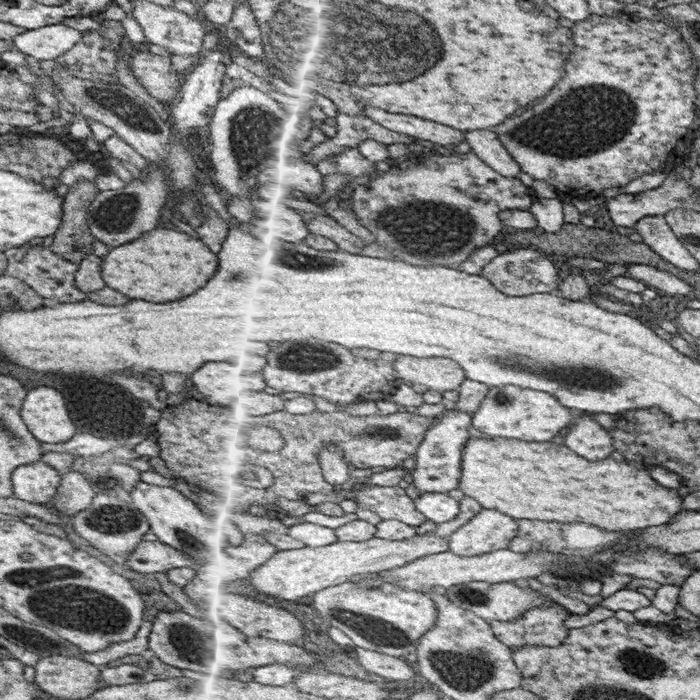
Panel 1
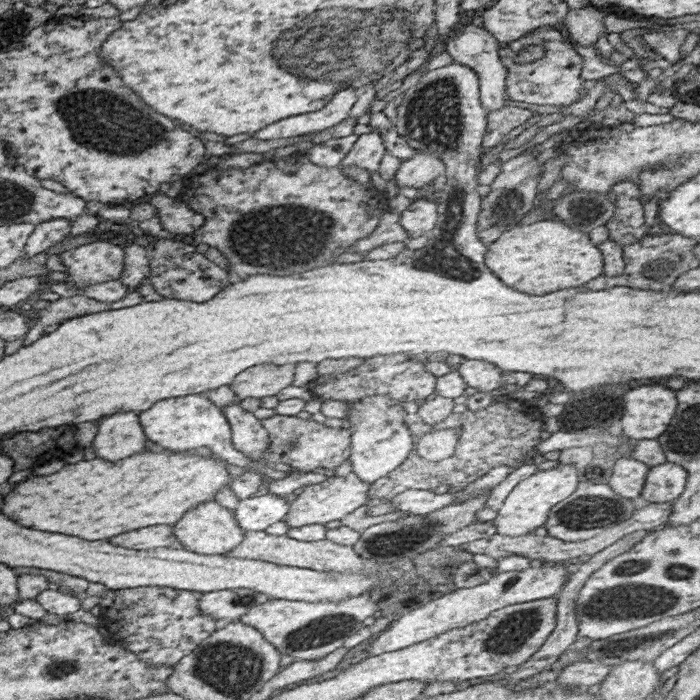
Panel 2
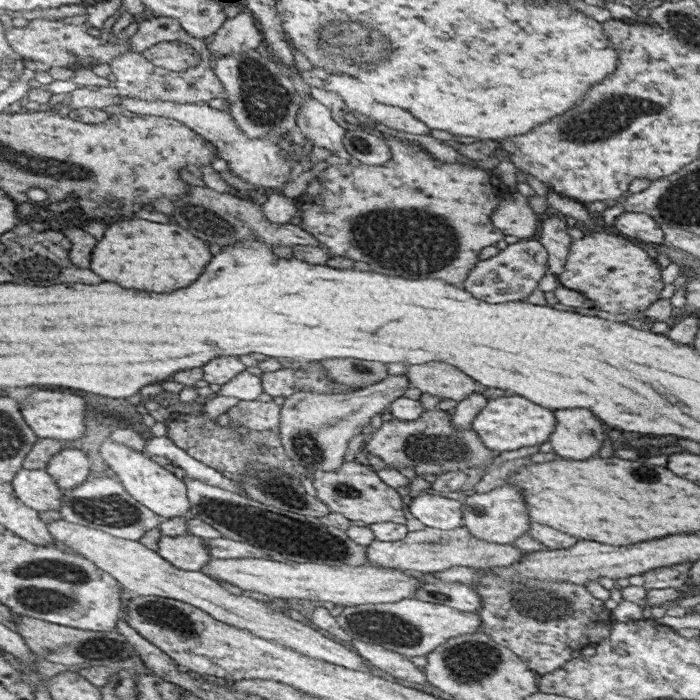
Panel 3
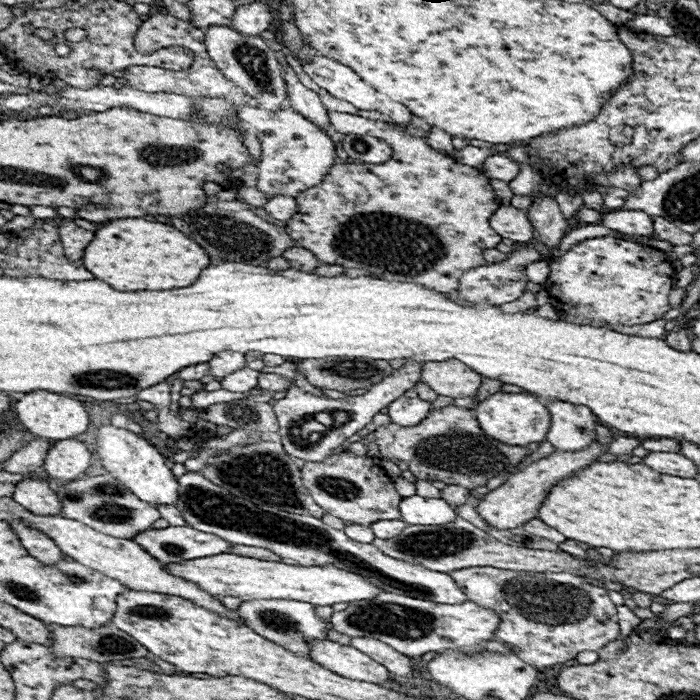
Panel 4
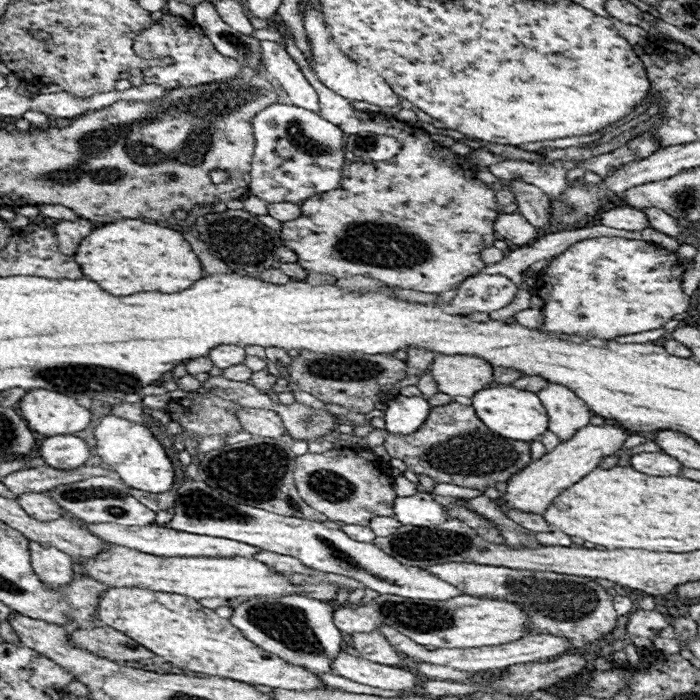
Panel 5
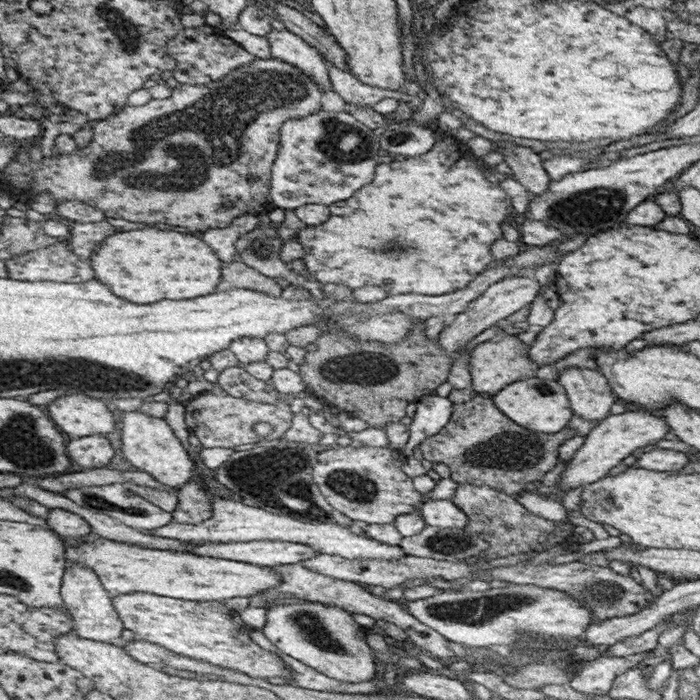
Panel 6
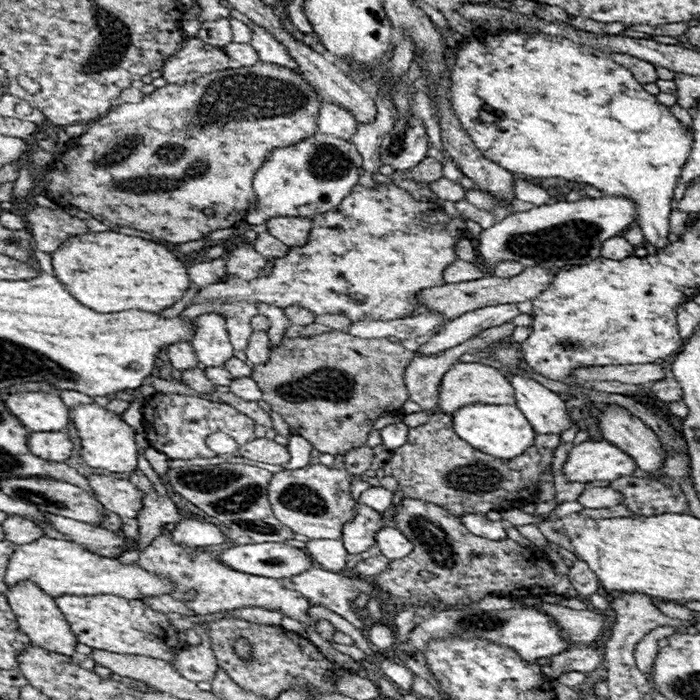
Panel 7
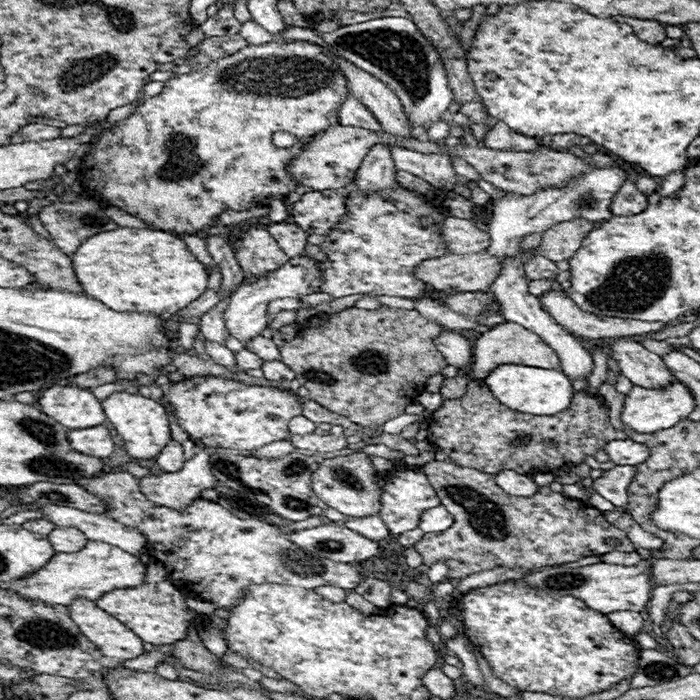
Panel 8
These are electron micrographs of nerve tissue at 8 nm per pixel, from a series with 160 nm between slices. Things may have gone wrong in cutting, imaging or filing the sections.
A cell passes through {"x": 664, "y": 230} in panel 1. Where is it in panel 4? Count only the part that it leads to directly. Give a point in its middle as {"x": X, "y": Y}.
{"x": 636, "y": 223}

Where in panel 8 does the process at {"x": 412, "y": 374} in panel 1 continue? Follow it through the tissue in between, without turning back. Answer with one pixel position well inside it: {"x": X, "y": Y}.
{"x": 506, "y": 343}

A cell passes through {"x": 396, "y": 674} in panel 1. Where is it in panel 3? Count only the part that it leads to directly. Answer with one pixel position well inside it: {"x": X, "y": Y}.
{"x": 399, "y": 666}

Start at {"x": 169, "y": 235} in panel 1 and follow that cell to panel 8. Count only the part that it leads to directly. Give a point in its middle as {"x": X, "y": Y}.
{"x": 137, "y": 270}

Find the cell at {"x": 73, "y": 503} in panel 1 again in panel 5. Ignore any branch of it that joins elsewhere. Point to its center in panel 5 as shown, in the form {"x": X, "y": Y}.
{"x": 63, "y": 452}

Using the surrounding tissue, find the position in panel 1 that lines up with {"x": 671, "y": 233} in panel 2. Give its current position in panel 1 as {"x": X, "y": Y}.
{"x": 27, "y": 238}

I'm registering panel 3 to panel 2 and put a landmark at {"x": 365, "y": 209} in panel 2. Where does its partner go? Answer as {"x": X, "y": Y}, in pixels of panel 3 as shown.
{"x": 334, "y": 209}

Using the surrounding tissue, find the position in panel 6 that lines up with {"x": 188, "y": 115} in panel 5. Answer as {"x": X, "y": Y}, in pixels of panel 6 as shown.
{"x": 208, "y": 118}

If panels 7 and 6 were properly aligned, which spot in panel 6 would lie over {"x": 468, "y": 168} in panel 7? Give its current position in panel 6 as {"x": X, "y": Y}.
{"x": 491, "y": 142}

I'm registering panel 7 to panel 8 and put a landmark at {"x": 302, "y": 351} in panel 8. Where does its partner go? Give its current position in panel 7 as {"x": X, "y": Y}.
{"x": 269, "y": 368}

